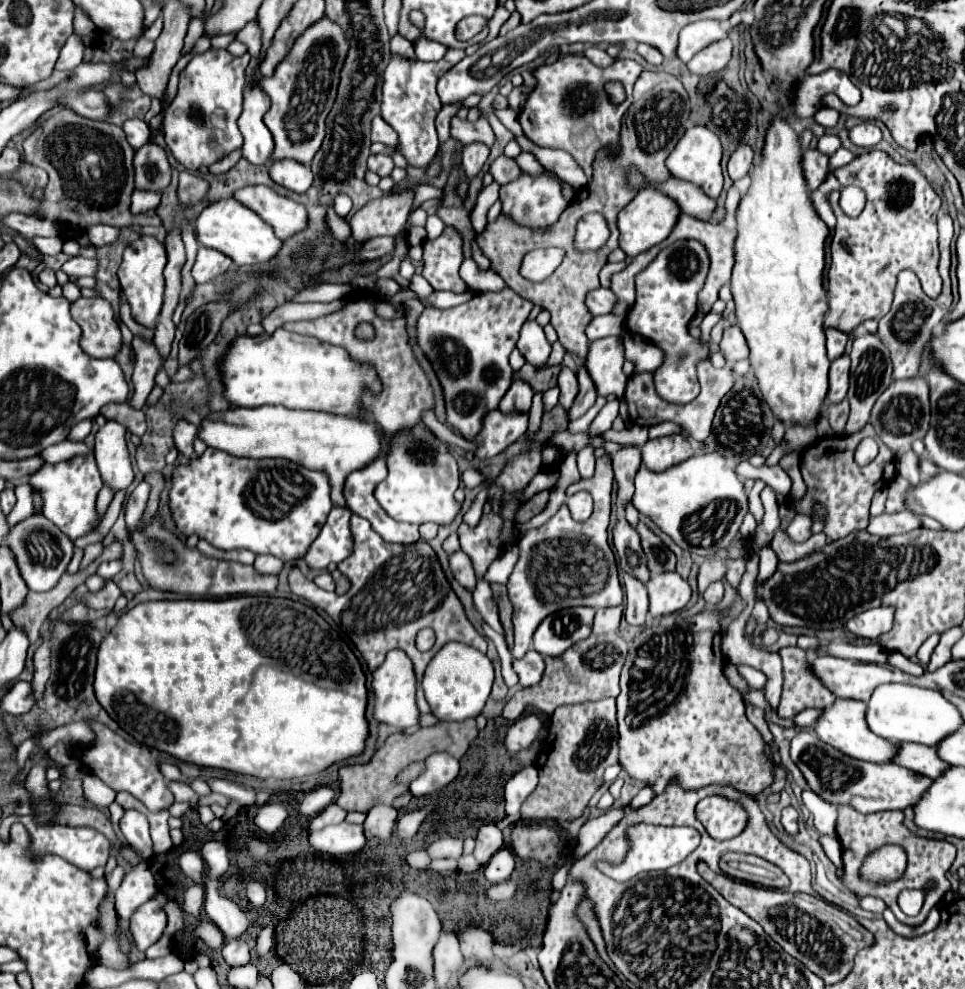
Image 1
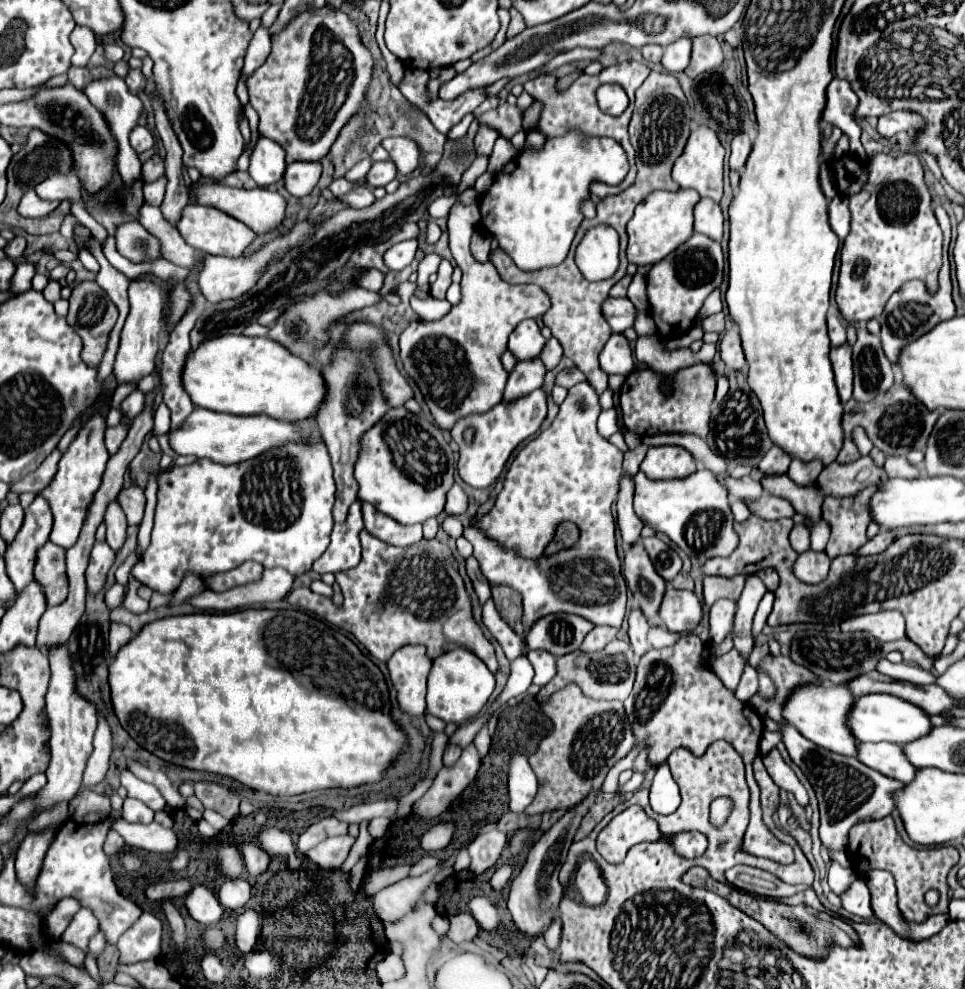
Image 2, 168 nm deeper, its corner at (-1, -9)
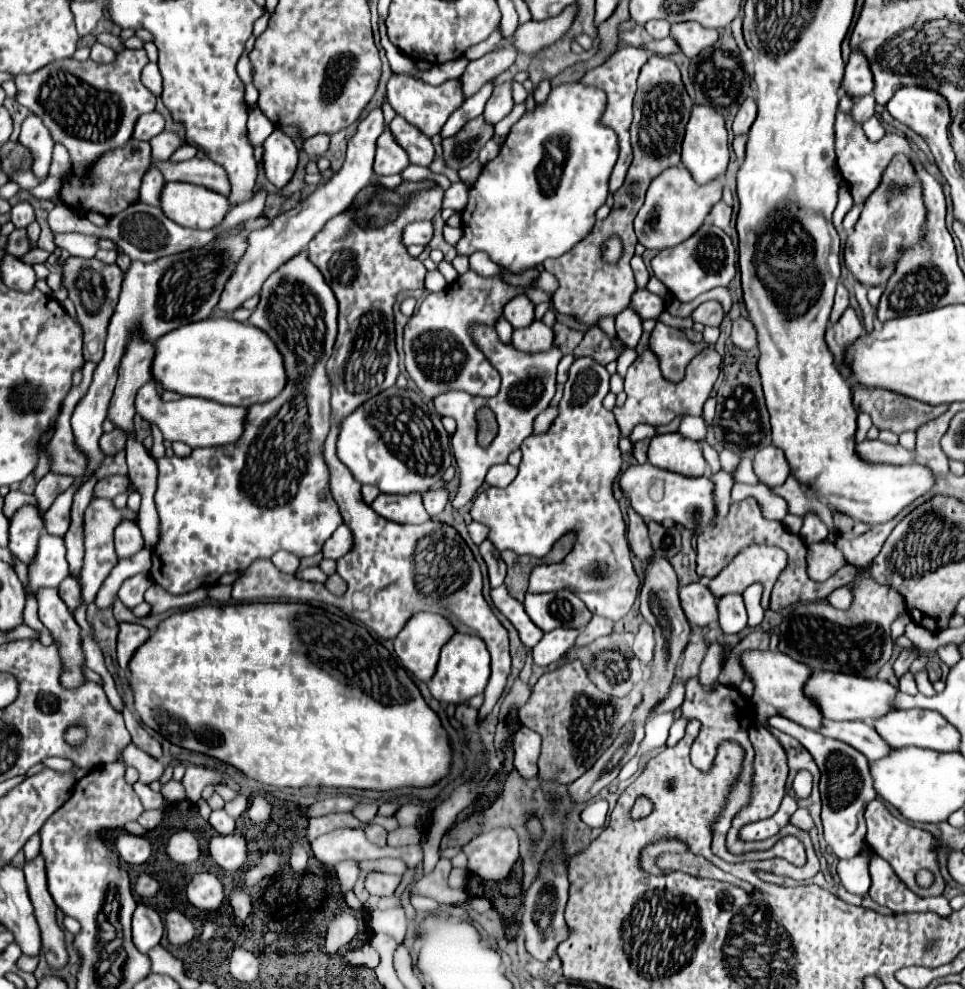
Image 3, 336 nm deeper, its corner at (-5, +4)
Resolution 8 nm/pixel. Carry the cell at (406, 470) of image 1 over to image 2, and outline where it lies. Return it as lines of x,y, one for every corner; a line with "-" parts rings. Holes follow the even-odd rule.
405,406
389,408
387,414
371,430
367,430
361,436
359,444
361,448
355,462
355,480
359,484
359,492
357,492
359,500
373,504
379,512
399,520
401,524
419,524
443,512
445,492
453,484
455,460
447,440
443,438
441,430
435,424
431,424
425,416
409,412

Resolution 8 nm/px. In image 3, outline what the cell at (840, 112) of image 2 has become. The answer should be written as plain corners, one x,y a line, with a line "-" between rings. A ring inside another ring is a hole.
853,51
849,57
841,89
853,99
861,99
873,91
873,79
871,79
867,59
859,51

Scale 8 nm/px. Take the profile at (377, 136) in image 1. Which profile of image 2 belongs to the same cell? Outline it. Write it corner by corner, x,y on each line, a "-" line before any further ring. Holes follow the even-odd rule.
397,136
397,138
387,138
381,144
387,148
387,152
389,152
391,160
395,162
401,176
409,176
419,166
421,150
413,140

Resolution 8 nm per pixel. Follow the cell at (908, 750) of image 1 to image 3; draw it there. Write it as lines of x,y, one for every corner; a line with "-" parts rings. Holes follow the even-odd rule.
825,719
821,733
861,751
869,761
883,759
883,755
891,753
891,747
879,739
879,733
873,727
874,721
831,721

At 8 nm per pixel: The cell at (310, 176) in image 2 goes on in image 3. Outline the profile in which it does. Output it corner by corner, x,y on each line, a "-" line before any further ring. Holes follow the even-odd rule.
327,135
309,137
309,139
305,139
305,143
303,143
303,151
305,151
307,157
311,157
311,159
317,159
317,157
325,155
327,149
329,149
329,137
327,137

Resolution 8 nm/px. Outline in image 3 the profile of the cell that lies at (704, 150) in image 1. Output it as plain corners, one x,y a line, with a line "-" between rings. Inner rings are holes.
695,105
691,111
691,119
685,129
685,139
683,139
683,153
681,153
681,163
687,167
691,177
699,183
711,183
717,177
725,175
730,159
728,147
728,132
725,129
723,117
713,109
705,105

